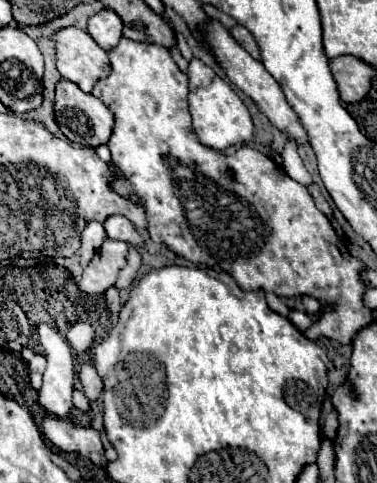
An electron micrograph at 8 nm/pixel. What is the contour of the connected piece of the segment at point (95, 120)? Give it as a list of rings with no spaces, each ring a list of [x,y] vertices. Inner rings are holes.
[[[65,79],[57,83],[55,93],[57,93],[57,97],[55,97],[55,119],[57,119],[61,133],[69,141],[73,141],[77,145],[85,145],[85,147],[99,147],[99,145],[105,145],[109,141],[111,131],[113,131],[113,113],[101,103],[101,99],[81,91],[75,83],[65,81]]]

